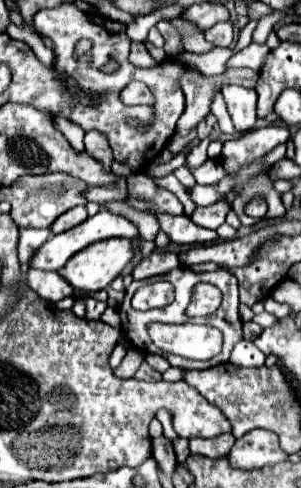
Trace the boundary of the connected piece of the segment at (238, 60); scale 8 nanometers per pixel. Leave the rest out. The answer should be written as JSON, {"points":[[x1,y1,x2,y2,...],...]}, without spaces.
{"points":[[250,44,242,50,238,50,230,60,228,60,228,68,252,68,252,70,260,70,266,54,270,52,270,48,266,44]]}

